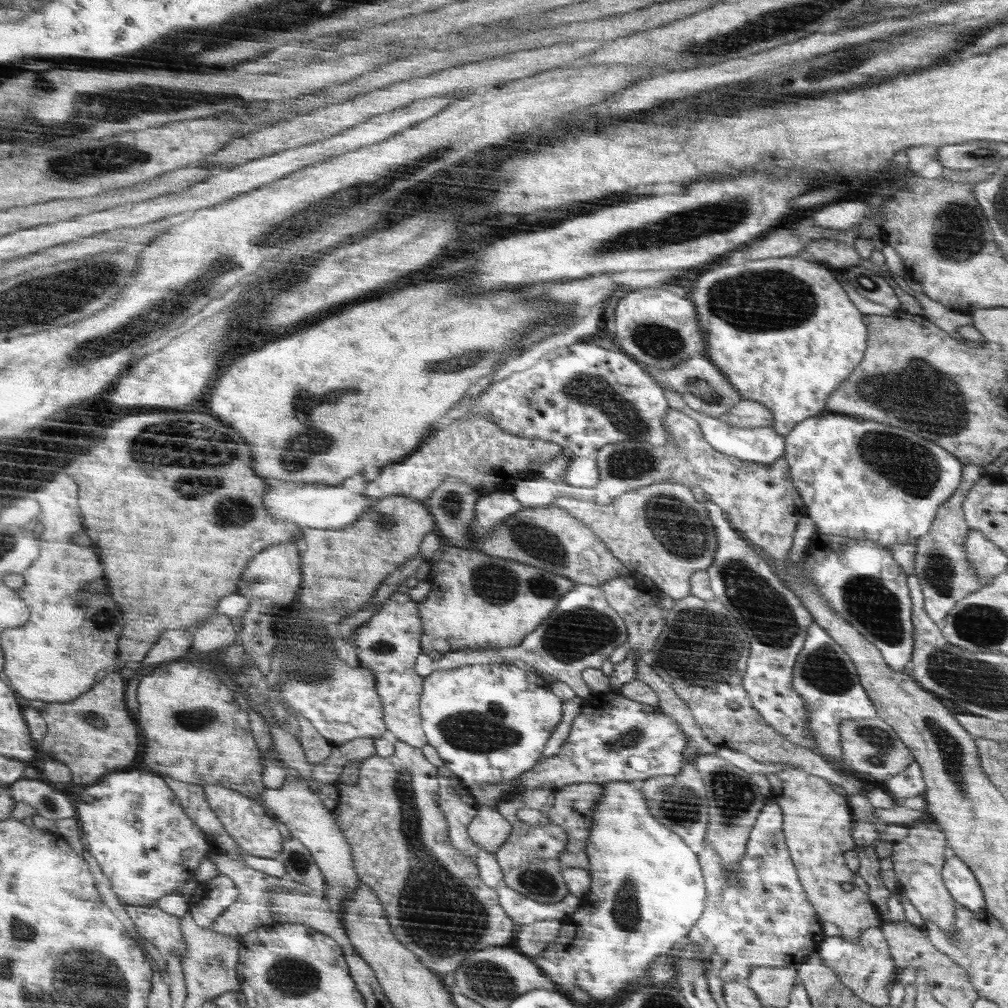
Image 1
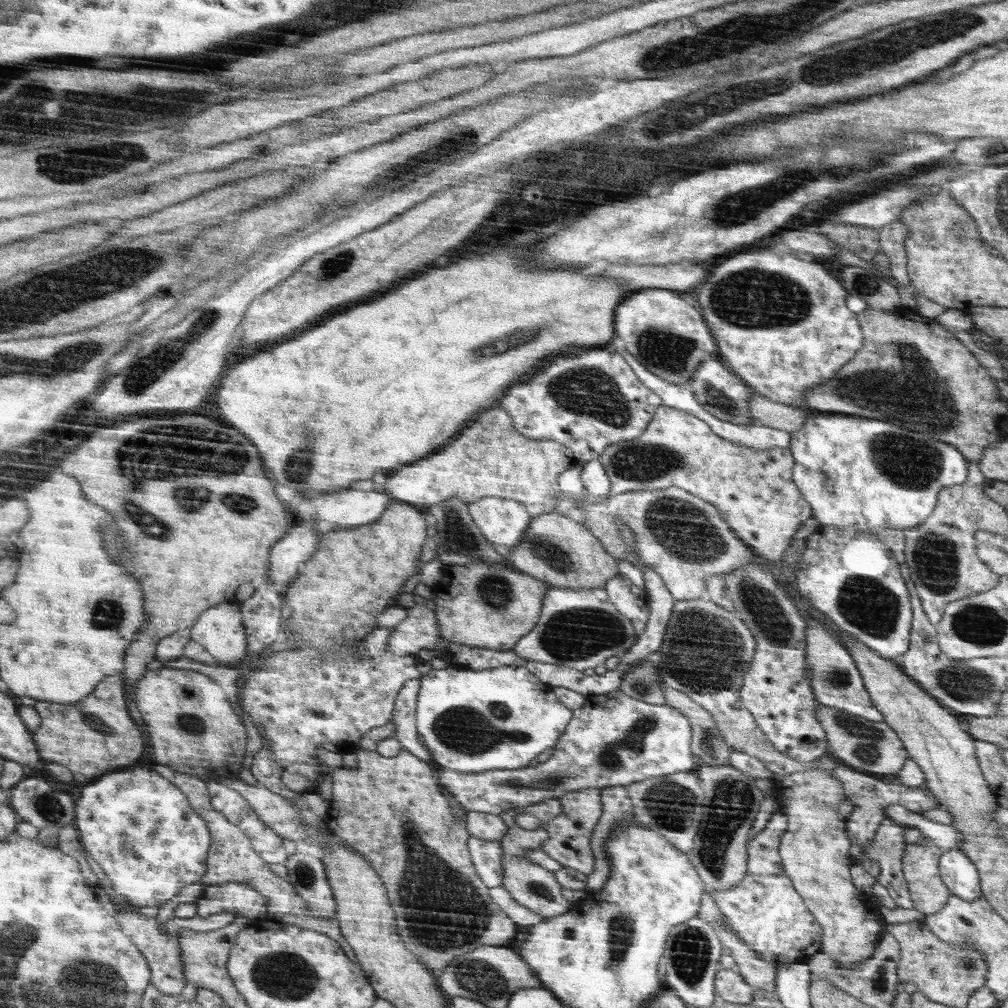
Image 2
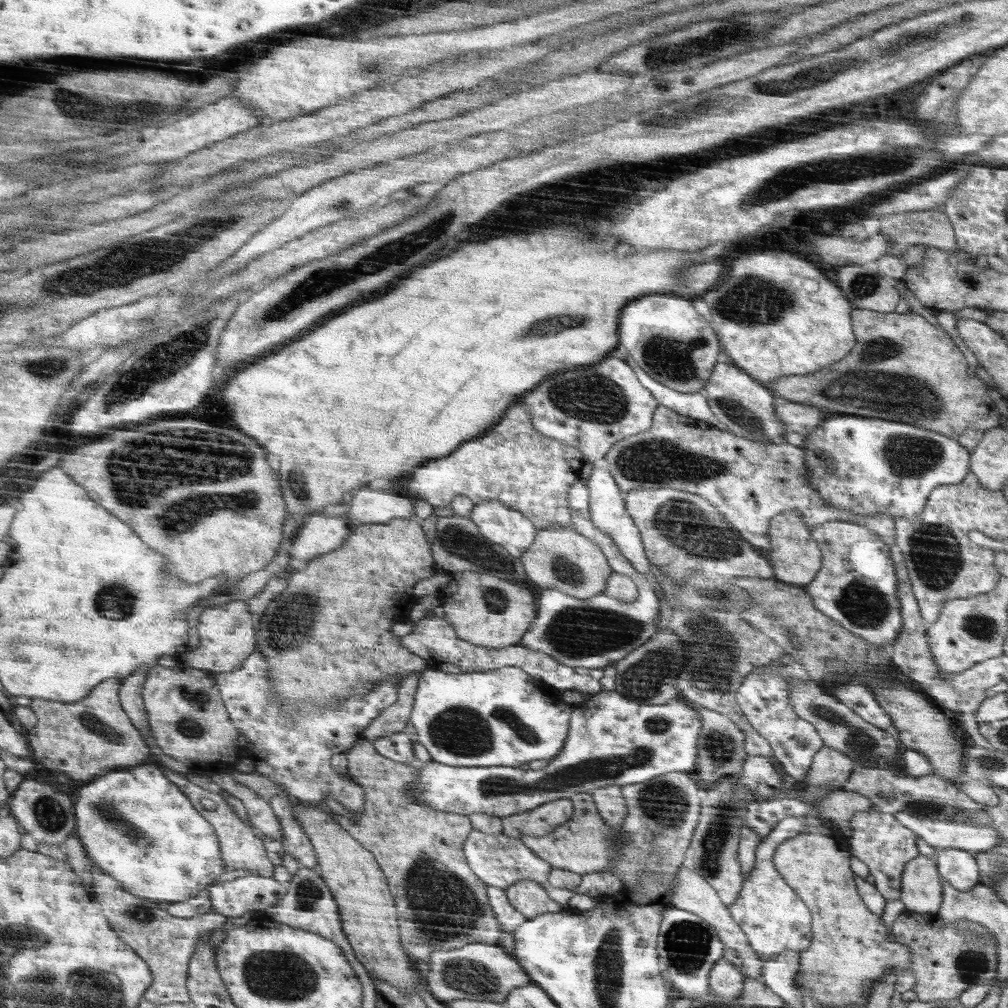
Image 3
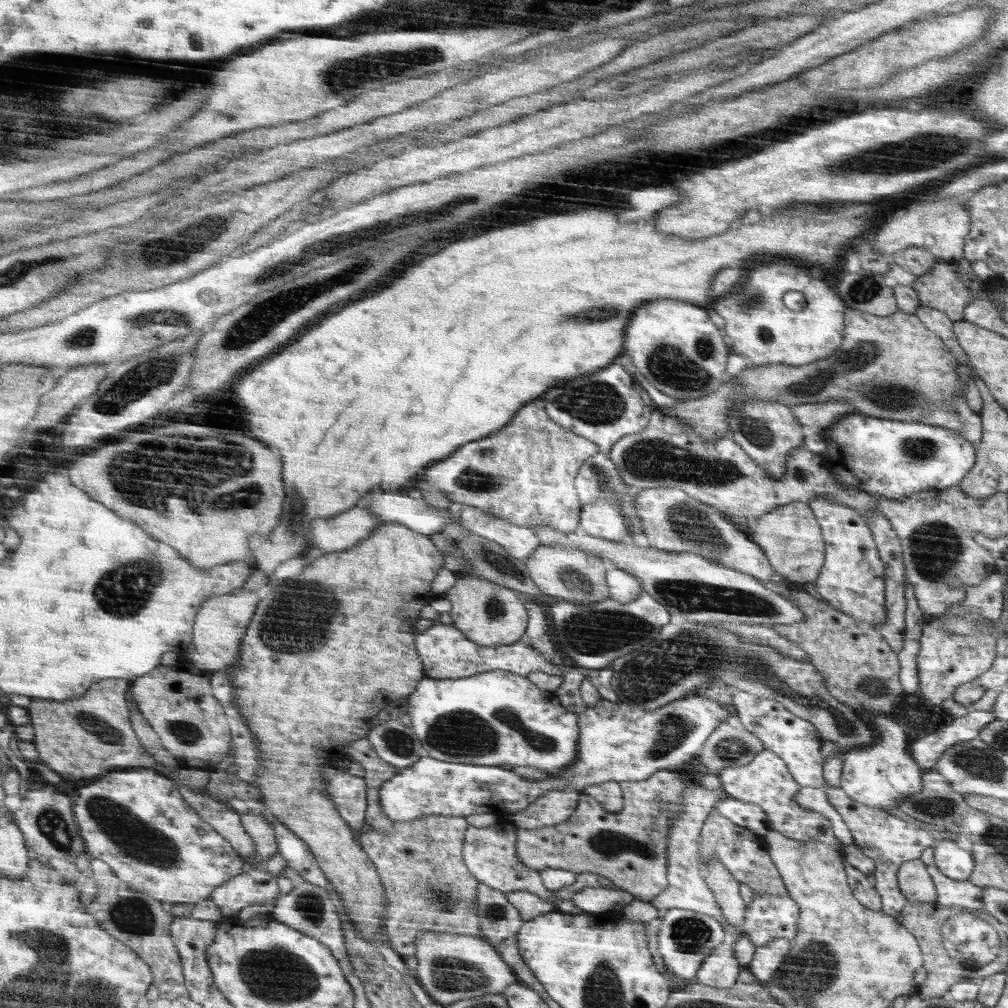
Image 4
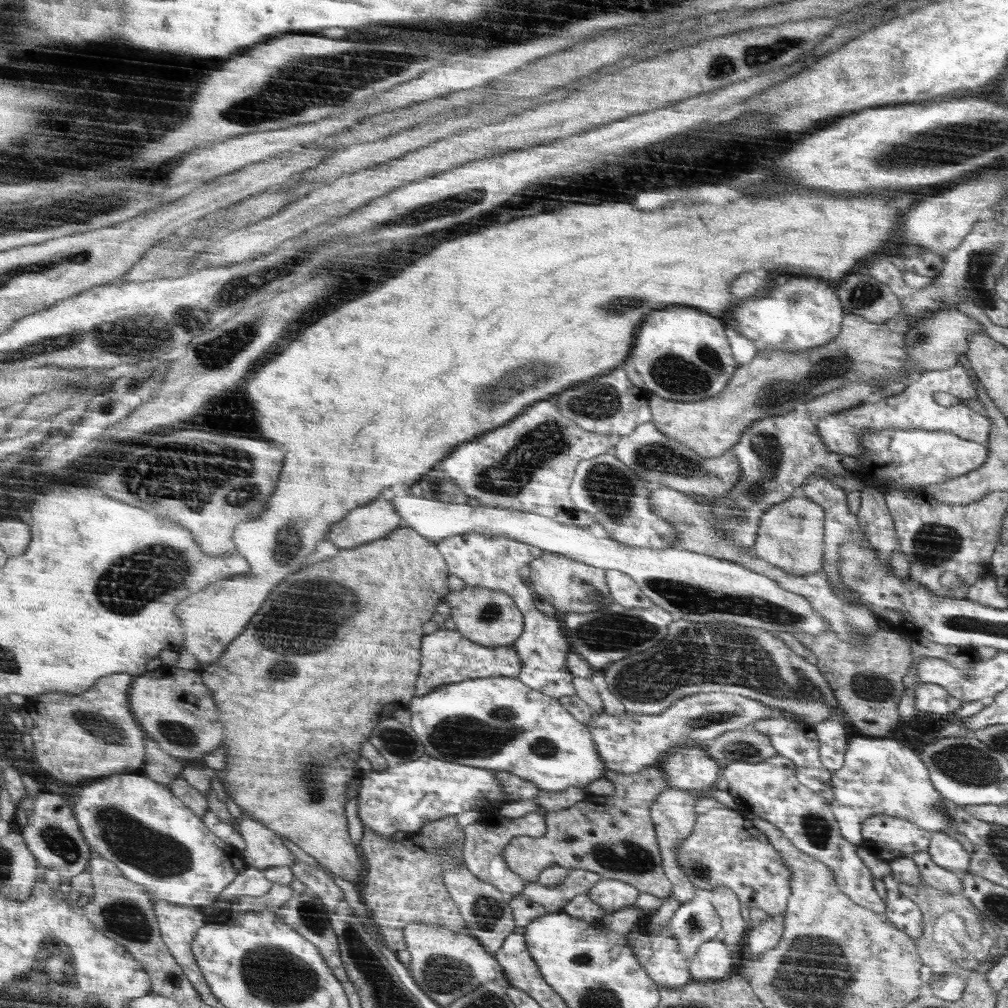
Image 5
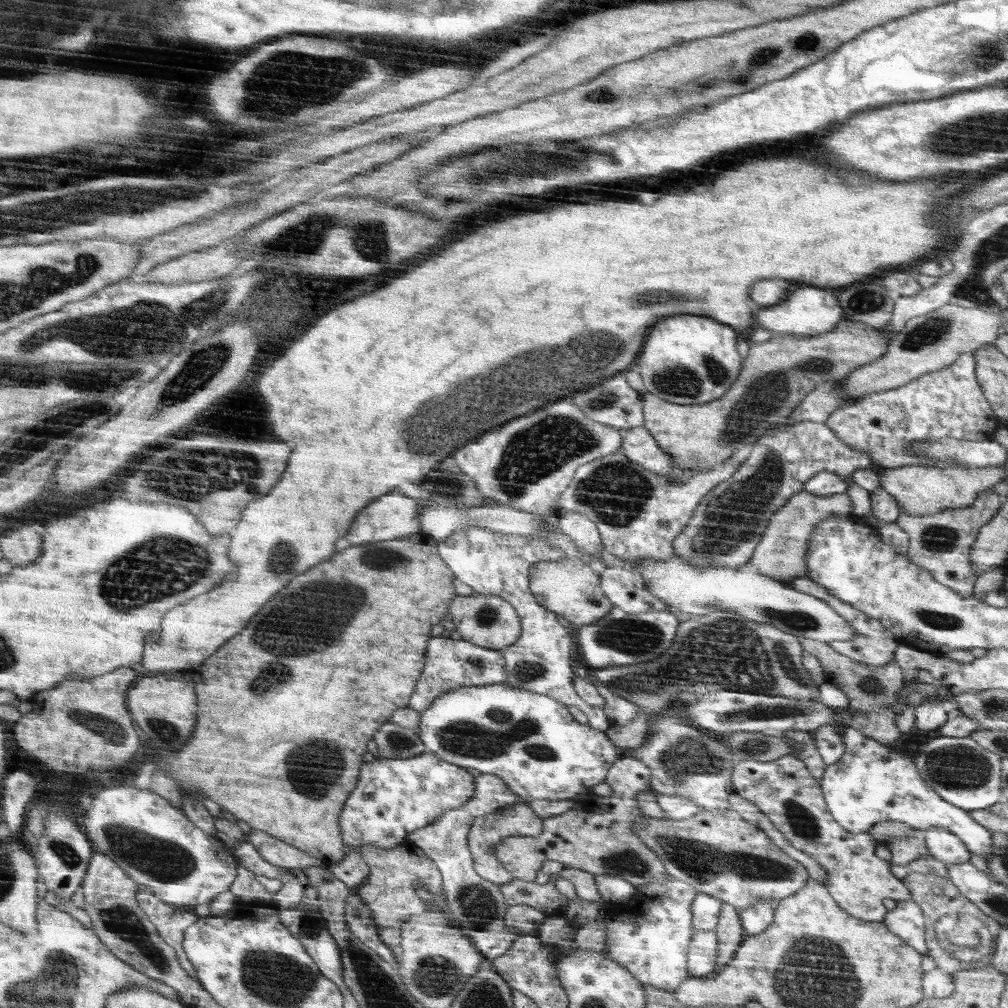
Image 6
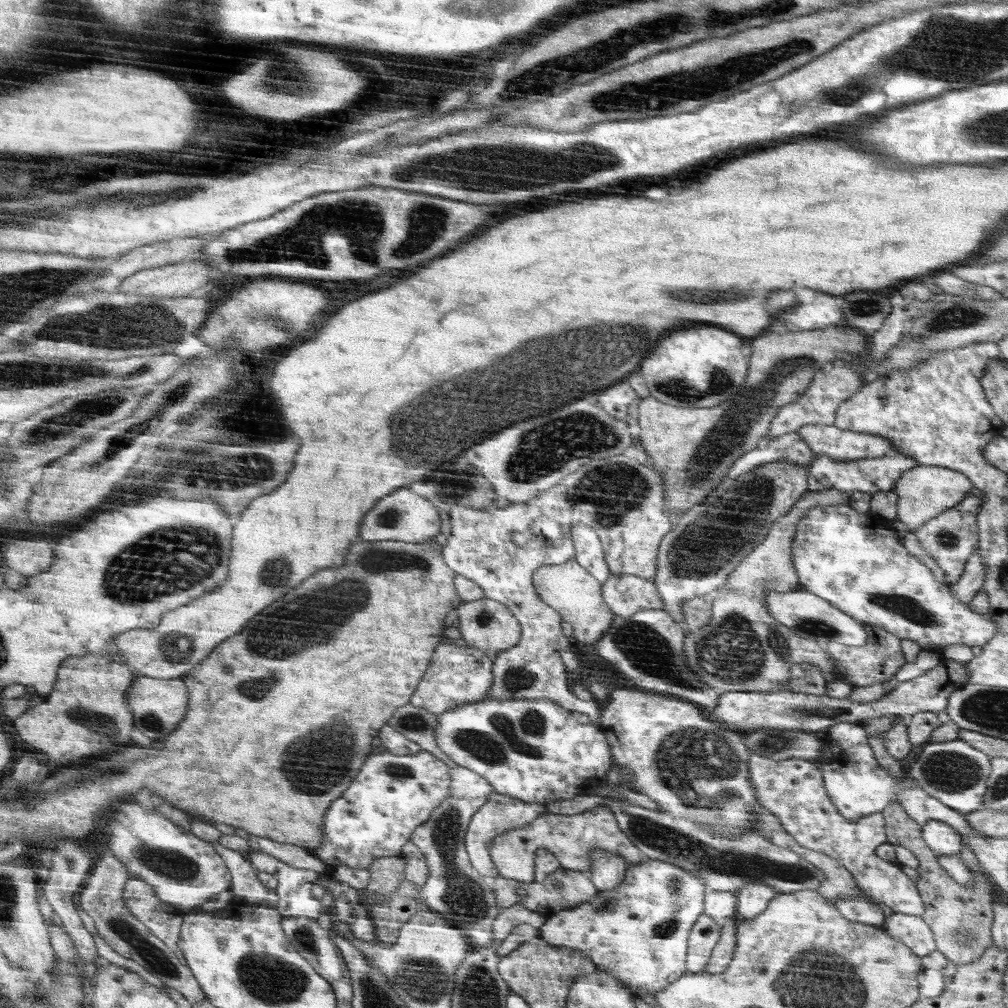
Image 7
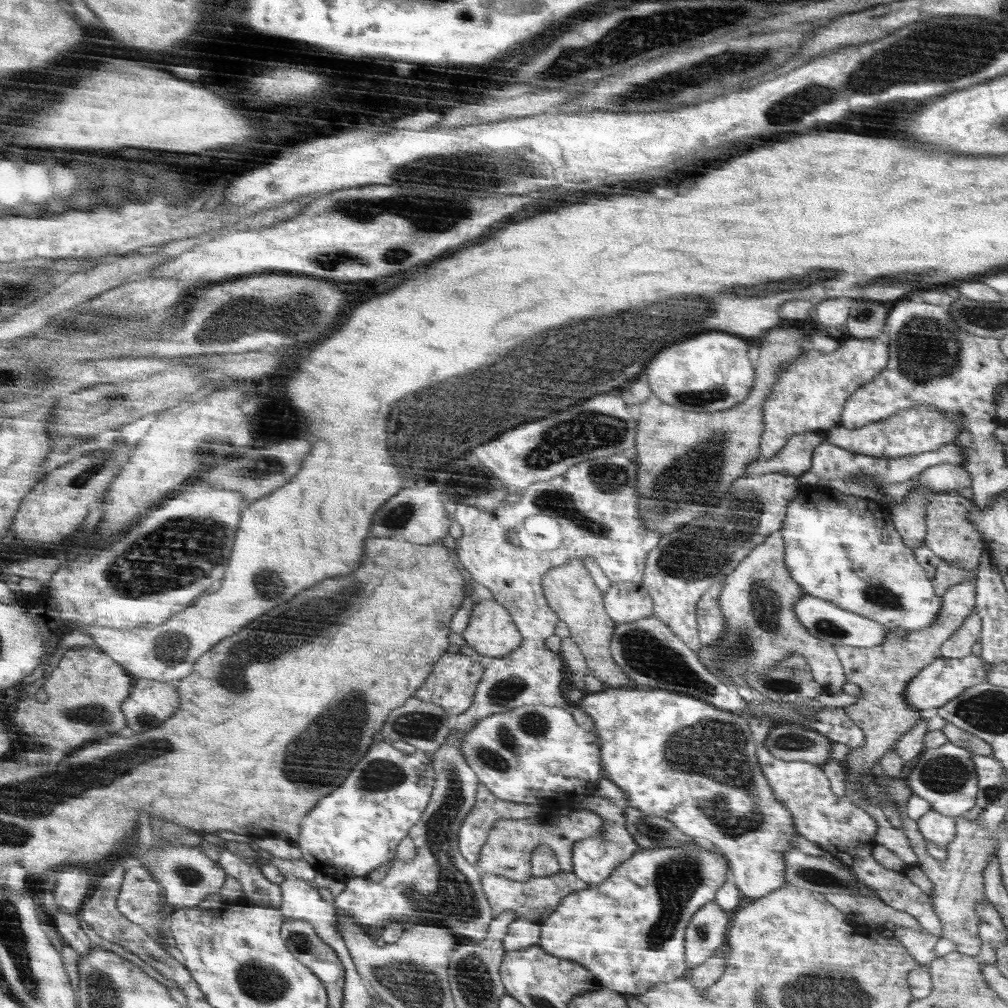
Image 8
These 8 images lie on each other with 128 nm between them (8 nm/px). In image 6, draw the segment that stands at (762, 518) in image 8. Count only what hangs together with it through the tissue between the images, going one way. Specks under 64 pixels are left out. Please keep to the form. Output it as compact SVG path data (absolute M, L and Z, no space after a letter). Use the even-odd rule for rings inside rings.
M809 421L788 427L778 424L746 450L747 460L741 468L702 497L692 519L681 535L674 539L673 556L700 568L710 564L722 564L722 568L743 567L753 558L773 513L781 510L794 495L804 491L805 484L822 471L838 473L850 483L845 493L854 501L856 515L872 514L870 492L856 486L852 475L858 469L869 468L873 457L853 450L828 425Z

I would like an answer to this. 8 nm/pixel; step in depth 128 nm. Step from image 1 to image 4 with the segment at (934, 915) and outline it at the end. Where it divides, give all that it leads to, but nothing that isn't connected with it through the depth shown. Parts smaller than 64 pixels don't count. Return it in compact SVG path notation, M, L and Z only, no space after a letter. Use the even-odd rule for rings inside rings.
M920 859L904 862L897 870L896 877L900 891L911 903L937 901L933 881Z

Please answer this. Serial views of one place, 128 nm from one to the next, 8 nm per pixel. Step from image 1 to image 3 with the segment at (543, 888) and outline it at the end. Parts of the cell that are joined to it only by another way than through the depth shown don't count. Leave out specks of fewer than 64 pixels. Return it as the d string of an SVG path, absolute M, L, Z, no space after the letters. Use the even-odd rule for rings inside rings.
M561 798L541 804L532 811L500 817L502 833L522 838L522 835L544 836L572 816L572 801ZM521 881L504 890L508 894L509 904L526 918L547 913L558 913L564 908L554 903L542 887L531 881Z

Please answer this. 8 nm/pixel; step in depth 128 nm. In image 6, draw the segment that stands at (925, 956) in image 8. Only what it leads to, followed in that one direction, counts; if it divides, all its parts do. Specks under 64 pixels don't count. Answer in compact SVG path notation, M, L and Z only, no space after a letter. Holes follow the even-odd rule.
M901 901L883 920L889 932L926 955L925 924L922 910L913 901Z

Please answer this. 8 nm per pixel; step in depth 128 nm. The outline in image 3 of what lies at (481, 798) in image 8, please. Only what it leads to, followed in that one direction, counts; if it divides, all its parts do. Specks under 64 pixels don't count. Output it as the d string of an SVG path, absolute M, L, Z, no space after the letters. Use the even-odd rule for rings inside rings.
M473 830L466 839L464 852L469 868L473 869L480 880L488 887L506 889L521 881L531 881L543 888L544 893L554 902L560 904L564 910L570 908L569 901L574 894L567 889L556 888L549 884L549 873L552 871L542 858L538 858L518 837L508 836L500 832L495 835Z

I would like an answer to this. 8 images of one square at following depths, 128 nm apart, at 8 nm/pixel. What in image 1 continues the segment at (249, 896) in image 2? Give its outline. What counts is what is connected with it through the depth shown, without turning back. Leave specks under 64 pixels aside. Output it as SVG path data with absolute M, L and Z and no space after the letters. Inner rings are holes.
M224 874L211 882L200 884L190 903L195 921L199 926L213 930L216 920L238 903L239 896L239 888L235 881Z

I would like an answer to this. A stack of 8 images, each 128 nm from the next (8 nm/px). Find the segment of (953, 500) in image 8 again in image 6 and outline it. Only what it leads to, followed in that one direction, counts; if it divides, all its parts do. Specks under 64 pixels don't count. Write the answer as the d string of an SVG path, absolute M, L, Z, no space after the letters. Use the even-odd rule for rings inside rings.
M988 489L978 495L970 506L948 508L936 514L908 516L900 509L895 523L909 536L907 555L914 564L928 569L934 579L953 588L962 596L969 597L976 586L976 572L973 564L973 546L977 542L981 529L1000 511L1000 497Z

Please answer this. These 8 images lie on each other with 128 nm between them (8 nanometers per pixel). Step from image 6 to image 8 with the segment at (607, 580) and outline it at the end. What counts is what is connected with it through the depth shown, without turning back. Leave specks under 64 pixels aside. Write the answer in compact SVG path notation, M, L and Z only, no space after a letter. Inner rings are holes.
M612 583L604 593L605 611L615 624L628 624L653 614L653 600L641 583Z

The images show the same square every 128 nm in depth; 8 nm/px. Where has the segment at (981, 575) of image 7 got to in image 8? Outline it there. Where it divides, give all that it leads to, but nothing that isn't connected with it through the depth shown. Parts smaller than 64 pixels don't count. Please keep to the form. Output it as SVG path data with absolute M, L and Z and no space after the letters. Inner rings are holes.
M962 580L960 584L948 588L942 596L942 610L938 613L936 623L930 627L924 627L918 631L908 631L906 637L900 637L895 633L888 632L886 640L878 646L860 648L851 646L841 646L836 649L837 655L841 659L841 666L845 670L846 680L854 683L862 689L863 695L845 709L845 713L854 721L854 724L864 732L864 745L850 749L846 757L840 761L845 769L845 795L852 804L874 816L878 822L878 834L874 835L874 840L880 846L886 846L897 853L899 857L906 860L910 866L918 865L917 856L914 854L905 833L901 829L894 828L890 824L889 818L882 809L868 801L868 794L862 791L860 780L870 774L874 764L888 754L898 743L898 738L906 735L910 728L914 727L922 720L922 714L918 707L912 707L906 703L906 686L923 669L932 665L936 659L941 657L941 646L950 635L954 634L966 618L972 614L976 607L977 582Z

